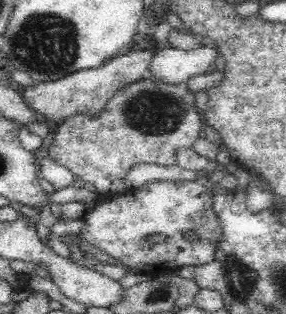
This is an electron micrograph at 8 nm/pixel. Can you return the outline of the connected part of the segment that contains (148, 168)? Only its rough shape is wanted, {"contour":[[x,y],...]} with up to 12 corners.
{"contour":[[138,163],[129,169],[127,191],[151,181],[194,181],[199,171],[178,165]]}

